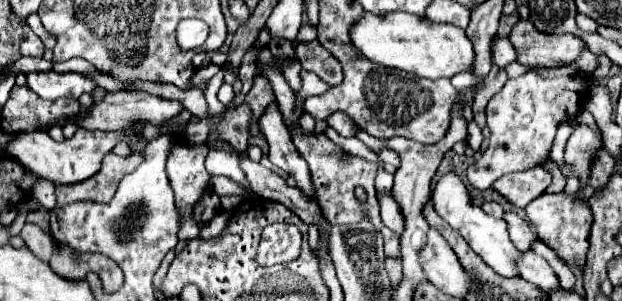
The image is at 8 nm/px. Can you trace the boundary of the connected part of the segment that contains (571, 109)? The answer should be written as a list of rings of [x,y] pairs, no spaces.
[[[529,69],[517,79],[507,79],[503,89],[487,103],[487,127],[491,129],[489,147],[467,169],[469,183],[475,189],[489,189],[499,177],[513,171],[527,171],[541,165],[551,151],[555,133],[561,123],[573,121],[589,99],[591,77],[585,73],[543,77],[537,69]]]

